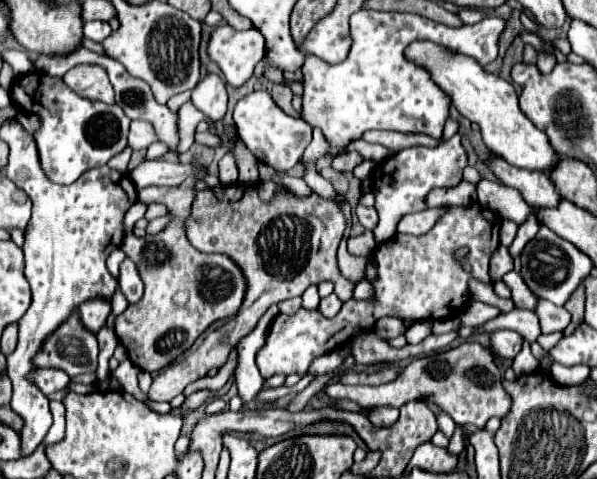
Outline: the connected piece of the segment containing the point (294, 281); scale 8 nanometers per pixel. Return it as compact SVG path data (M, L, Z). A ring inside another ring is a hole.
M239 184L227 188L207 188L195 194L185 232L197 250L229 256L241 268L247 290L241 310L229 322L213 330L193 354L187 354L183 360L169 364L155 374L147 394L153 402L169 402L181 394L187 384L207 376L211 368L221 368L231 346L235 346L257 326L269 306L301 296L309 284L331 280L335 284L335 294L343 302L353 296L355 284L341 276L335 258L337 246L345 232L345 216L341 214L337 202L325 200L319 194L307 198L279 194L271 204L265 204L257 198L257 186Z

